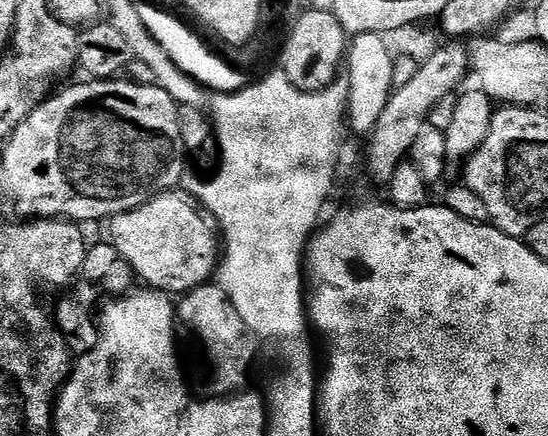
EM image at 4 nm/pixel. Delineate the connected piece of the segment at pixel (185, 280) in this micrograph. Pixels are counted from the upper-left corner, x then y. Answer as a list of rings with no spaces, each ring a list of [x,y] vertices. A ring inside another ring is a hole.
[[[183,189],[162,191],[154,195],[148,203],[143,203],[132,211],[113,215],[109,220],[111,226],[110,242],[121,253],[121,257],[129,264],[132,272],[144,279],[148,288],[168,293],[186,293],[194,287],[202,287],[207,279],[216,274],[221,262],[221,239],[213,226],[212,220],[205,214],[195,196],[187,194]]]

